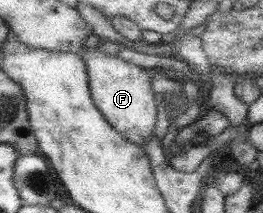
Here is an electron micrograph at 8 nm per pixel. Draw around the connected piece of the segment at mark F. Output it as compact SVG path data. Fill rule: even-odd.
M96 48L80 52L85 60L87 83L93 105L105 118L105 122L119 135L143 149L150 138L157 115L155 93L150 88L150 77L143 68L123 61L120 57L101 53Z

